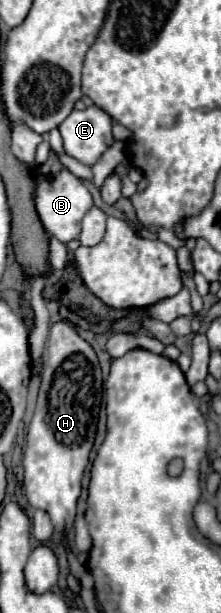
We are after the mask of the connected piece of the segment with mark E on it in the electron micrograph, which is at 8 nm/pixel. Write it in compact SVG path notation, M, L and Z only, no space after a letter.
M99 106L73 110L59 126L67 154L87 166L93 166L113 144L111 122L113 120Z

